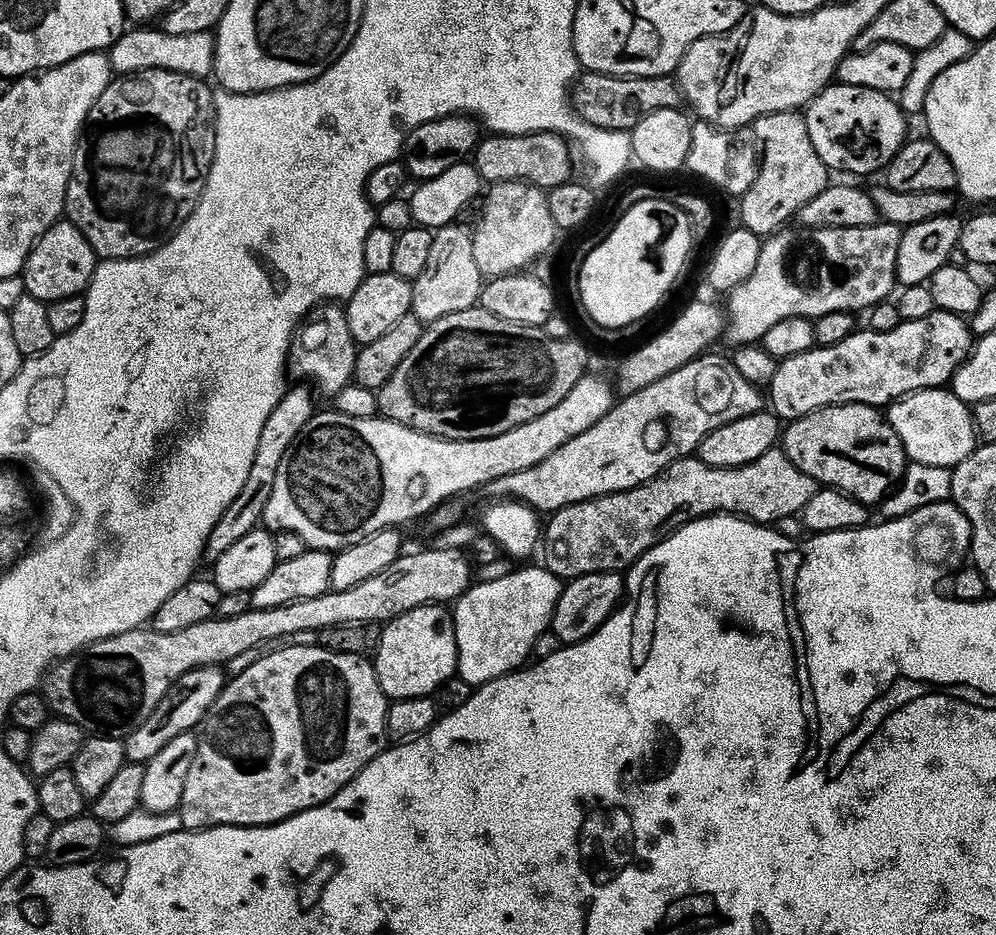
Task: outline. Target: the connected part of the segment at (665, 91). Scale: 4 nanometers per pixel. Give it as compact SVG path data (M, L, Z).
M581 71L571 89L570 99L576 113L596 128L615 132L628 132L646 114L654 110L680 108L682 97L680 85L671 75L667 76L607 76L601 72Z

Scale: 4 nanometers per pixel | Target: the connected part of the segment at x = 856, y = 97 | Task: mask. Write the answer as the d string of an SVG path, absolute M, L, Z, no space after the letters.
M839 82L827 84L819 94L811 100L802 112L806 122L806 134L810 134L810 143L818 158L833 173L853 172L856 176L868 176L871 172L879 173L888 167L894 154L904 145L908 124L906 113L889 93L870 90L866 86L846 86Z

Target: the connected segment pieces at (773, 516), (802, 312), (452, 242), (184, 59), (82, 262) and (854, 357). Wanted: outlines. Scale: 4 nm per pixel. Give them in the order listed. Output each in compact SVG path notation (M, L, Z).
M776 446L762 458L737 468L711 468L695 455L683 456L645 484L574 502L551 513L542 528L542 564L561 578L595 572L623 573L642 553L691 520L727 514L772 526L775 520L803 513L817 487L816 480L802 474Z
M877 222L870 226L862 226L861 228L805 228L803 226L796 226L796 229L792 229L792 226L785 226L780 231L773 232L760 245L758 266L754 266L754 274L750 274L750 278L746 278L746 282L742 282L739 286L733 288L731 292L727 293L726 340L728 336L729 345L739 346L757 343L764 337L766 330L770 330L770 326L774 326L774 322L782 322L782 318L790 318L791 316L815 318L822 314L830 314L831 312L850 312L856 314L859 313L859 308L867 310L873 304L887 301L893 295L894 289L898 284L896 278L896 259L898 258L898 242L900 241L901 231L902 229L898 224Z
M455 222L435 229L430 242L430 255L426 270L412 281L412 312L419 320L431 322L446 318L458 310L473 307L479 301L482 277L474 262L474 246L471 231Z
M132 26L120 33L111 48L107 49L107 54L112 71L116 74L139 72L141 68L161 68L174 70L178 74L208 78L213 75L215 49L216 38L211 31L166 34L160 26Z
M61 218L36 239L35 246L26 258L22 269L25 293L45 302L79 296L92 280L97 263L96 253L92 251L90 242L82 238L78 226L74 226L66 218Z
M941 308L914 322L901 320L898 326L894 326L894 330L857 330L842 338L842 342L834 342L834 346L817 346L779 361L774 378L766 386L766 400L772 403L771 411L784 422L797 420L814 410L835 404L887 406L918 390L945 387L958 366L962 366L964 359L972 353L973 343L974 333L969 321Z

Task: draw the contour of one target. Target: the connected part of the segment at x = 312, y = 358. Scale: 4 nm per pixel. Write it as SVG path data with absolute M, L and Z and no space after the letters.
M321 302L308 313L293 336L286 368L291 375L293 372L297 376L297 381L307 382L317 393L325 392L328 398L332 398L338 390L342 390L342 386L353 383L357 347L355 338L350 334L350 326L346 326L343 307L336 302Z

